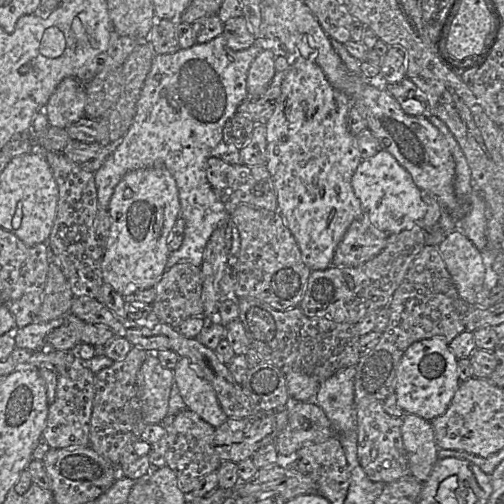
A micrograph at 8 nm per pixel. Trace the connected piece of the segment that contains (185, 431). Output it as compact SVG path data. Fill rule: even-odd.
M185 409L176 416L166 415L165 419L158 424L162 424L167 432L166 465L176 474L179 489L184 494L189 494L198 487L206 475L217 471L221 465L222 461L214 447L216 428L190 409Z

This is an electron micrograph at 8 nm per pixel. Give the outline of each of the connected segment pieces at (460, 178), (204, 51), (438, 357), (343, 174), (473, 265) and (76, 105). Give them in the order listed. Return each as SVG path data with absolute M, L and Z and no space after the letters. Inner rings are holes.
M432 115L429 117L429 121L442 133L448 147L455 161L455 179L454 179L454 190L456 197L461 202L468 202L472 191L471 188L471 176L470 167L467 163L466 157L451 133L447 125L437 116Z
M223 34L206 43L195 43L187 49L170 54L156 54L151 70L144 82L137 103L136 115L128 132L95 172L95 184L99 209L109 209L115 187L130 171L165 166L175 179L180 201L180 218L184 220L184 239L179 249L170 252L165 271L177 263L191 263L201 267L205 247L212 233L231 222L230 214L219 200L207 180L206 164L211 156L218 156L217 146L223 141L226 122L235 114L248 96L247 76L251 63L262 51L256 41L249 48L239 51L227 45Z
M442 336L412 343L404 352L396 371L394 393L397 405L404 413L417 415L428 421L445 413L460 384L457 360Z
M292 55L286 58L290 67L284 75L275 109L265 123L265 165L276 190L278 212L293 234L303 262L311 271L325 270L332 265L335 249L351 223L364 212L351 185L351 178L362 157L356 136L348 127L349 97L330 84L323 70L314 61Z
M458 230L449 233L438 250L460 298L475 304L475 288L483 285L486 273L481 251Z
M67 77L60 82L45 107L51 126L65 129L85 116L84 86L75 77Z

